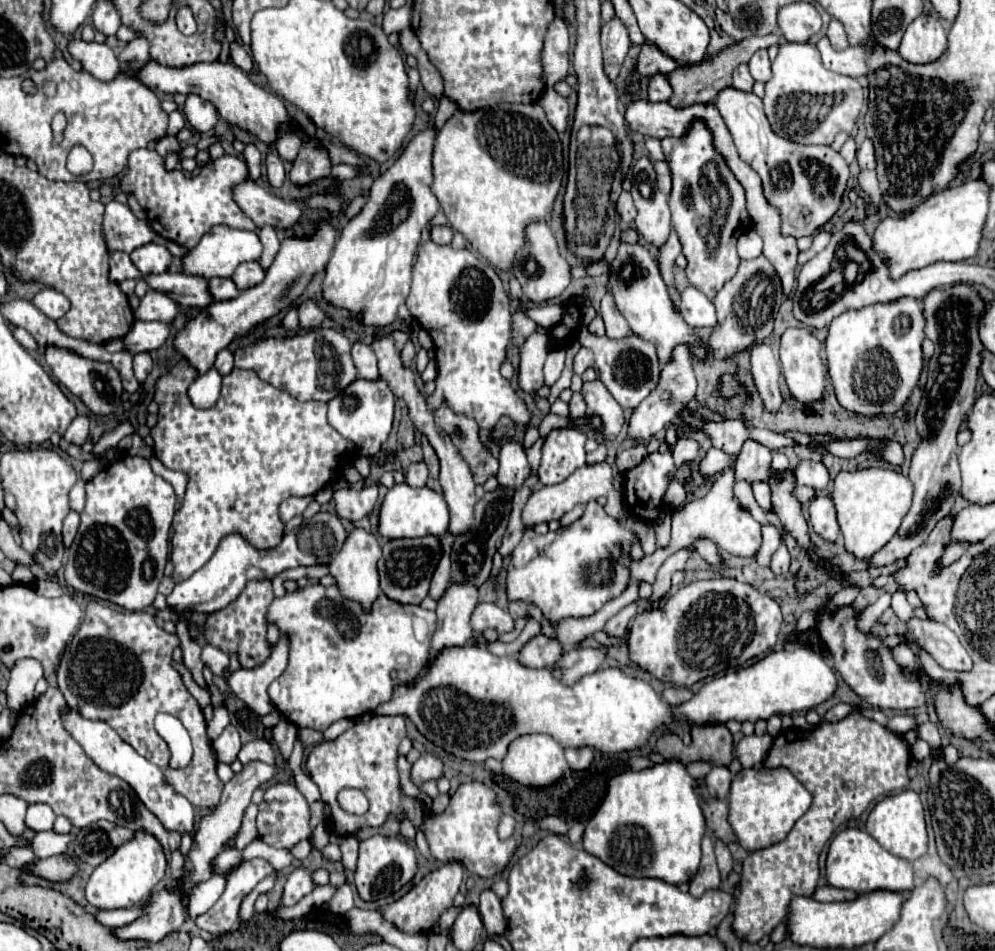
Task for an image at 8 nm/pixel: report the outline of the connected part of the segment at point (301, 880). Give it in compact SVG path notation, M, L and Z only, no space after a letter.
M298 867L294 869L290 875L288 875L288 881L284 885L284 891L282 891L282 905L286 907L292 907L296 905L304 895L308 895L310 891L314 889L314 883L312 883L312 873L304 867Z

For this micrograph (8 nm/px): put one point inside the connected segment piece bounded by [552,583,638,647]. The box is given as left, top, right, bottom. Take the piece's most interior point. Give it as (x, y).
(570, 631)

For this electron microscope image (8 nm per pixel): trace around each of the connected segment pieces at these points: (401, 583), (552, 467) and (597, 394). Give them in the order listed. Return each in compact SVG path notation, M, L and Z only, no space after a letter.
M434 535L420 537L420 539L390 539L390 541L386 541L386 545L382 547L382 559L380 559L382 591L398 603L418 605L428 595L430 579L436 569L436 563L440 561L440 555L442 555L440 537L434 537Z
M554 429L544 441L538 477L542 485L562 483L570 473L586 465L586 435L576 429Z
M596 379L586 381L580 393L586 401L586 415L600 415L600 421L604 423L604 427L600 427L604 441L616 439L624 425L624 411L610 391L600 383L600 379Z

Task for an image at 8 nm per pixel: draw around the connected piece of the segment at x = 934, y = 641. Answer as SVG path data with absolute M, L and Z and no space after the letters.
M912 618L907 622L906 637L916 641L920 649L926 649L936 661L956 661L958 671L970 671L972 659L954 631L944 627L942 623Z

